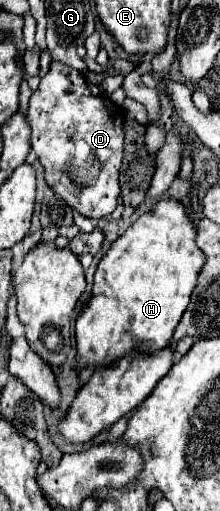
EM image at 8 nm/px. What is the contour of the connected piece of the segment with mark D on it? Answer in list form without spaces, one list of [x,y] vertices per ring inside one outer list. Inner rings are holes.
[[[53,62],[49,72],[41,78],[39,88],[33,92],[25,118],[31,126],[31,146],[45,166],[45,180],[49,188],[85,218],[99,220],[109,216],[115,210],[121,192],[119,170],[123,160],[123,110],[105,96],[91,96],[87,80],[79,70]]]

